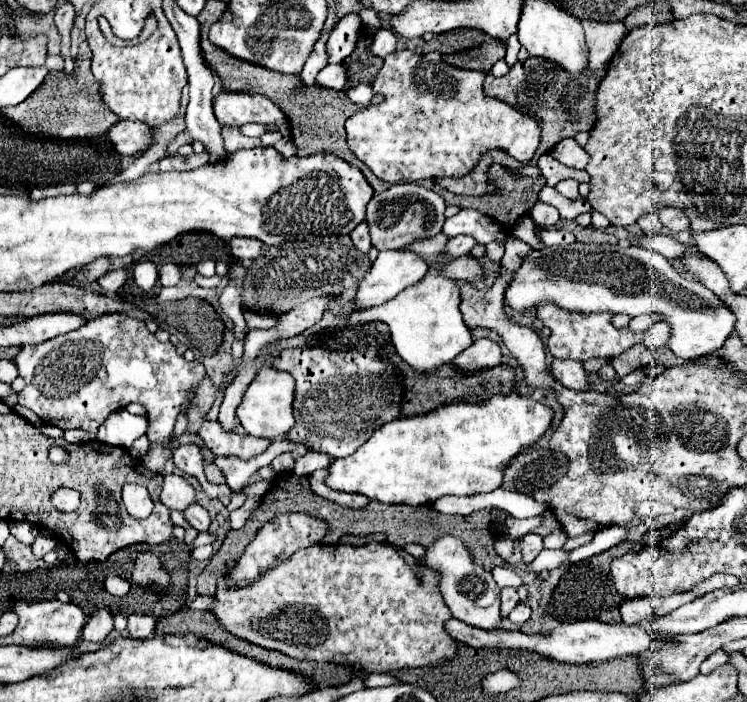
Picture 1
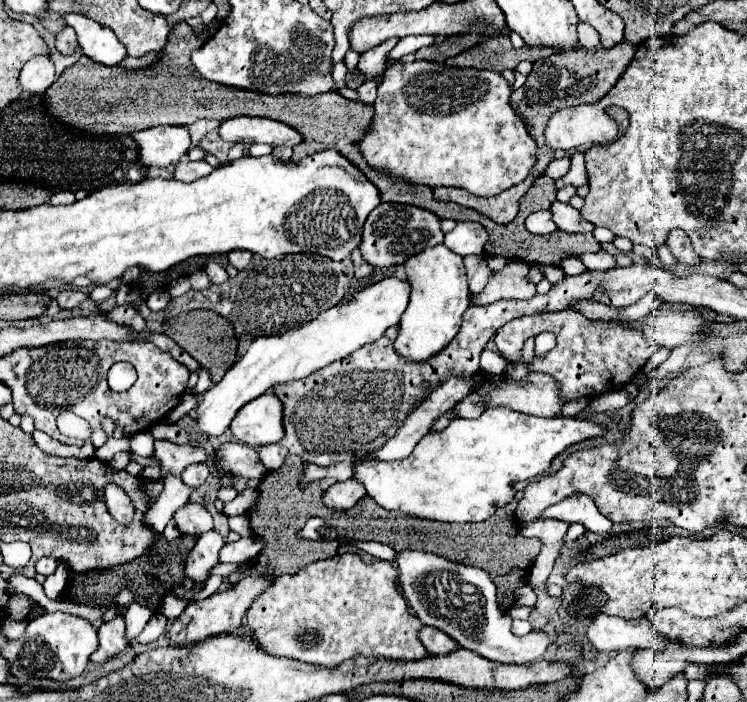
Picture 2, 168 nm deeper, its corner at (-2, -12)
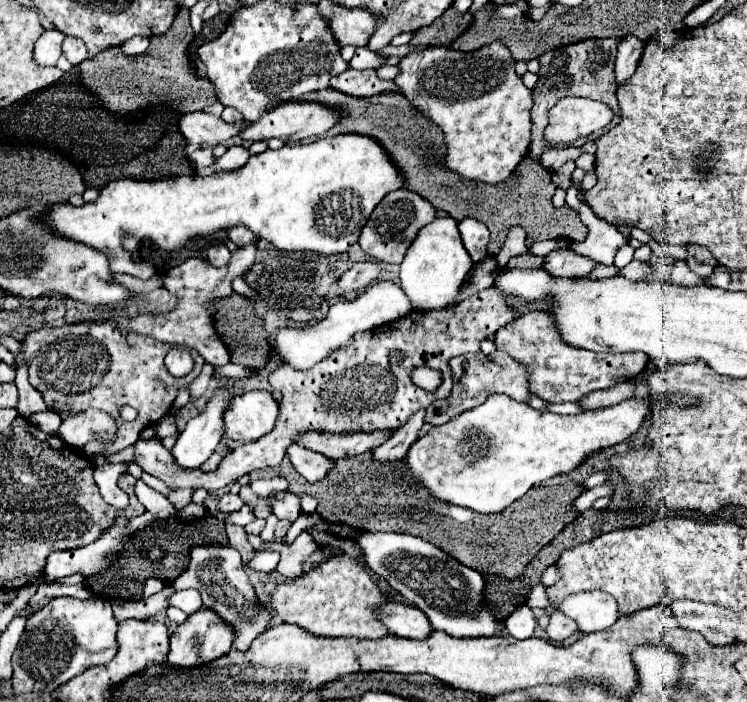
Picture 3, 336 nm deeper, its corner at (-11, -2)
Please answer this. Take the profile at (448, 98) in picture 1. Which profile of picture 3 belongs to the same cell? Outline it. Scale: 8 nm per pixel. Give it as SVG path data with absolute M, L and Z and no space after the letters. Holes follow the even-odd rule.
M491 42L475 52L457 52L443 46L431 46L421 52L411 52L401 60L401 72L395 84L405 98L443 128L447 144L447 166L471 180L497 184L509 178L515 166L527 156L531 142L531 90L515 74L515 60L501 42Z

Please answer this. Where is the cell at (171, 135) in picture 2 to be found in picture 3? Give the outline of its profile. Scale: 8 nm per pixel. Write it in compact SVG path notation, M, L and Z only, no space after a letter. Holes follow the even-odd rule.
M189 112L179 122L179 128L189 144L209 144L209 146L217 146L237 136L245 126L247 126L245 120L229 124L223 118L217 118L209 112Z

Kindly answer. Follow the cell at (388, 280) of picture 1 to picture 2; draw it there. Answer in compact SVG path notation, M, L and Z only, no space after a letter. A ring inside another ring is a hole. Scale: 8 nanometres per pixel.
M394 276L384 278L358 292L354 300L336 304L334 308L322 312L320 316L316 316L312 322L304 324L298 330L290 330L278 336L256 338L248 348L248 352L242 356L242 360L236 362L224 374L224 378L204 394L196 410L198 434L202 434L202 438L220 436L246 402L264 394L274 384L308 376L314 370L324 368L330 362L348 356L360 346L378 340L388 326L396 326L400 322L400 316L408 306L408 296L410 296L408 280L400 280Z

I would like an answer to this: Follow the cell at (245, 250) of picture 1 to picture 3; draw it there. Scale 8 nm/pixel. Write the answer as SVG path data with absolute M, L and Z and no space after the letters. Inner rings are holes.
M233 226L231 230L227 230L227 236L237 244L237 246L245 246L249 242L255 240L255 234L251 234L251 230L247 230L245 226Z

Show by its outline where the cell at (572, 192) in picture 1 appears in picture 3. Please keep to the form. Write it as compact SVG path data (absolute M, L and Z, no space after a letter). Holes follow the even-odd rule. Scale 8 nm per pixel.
M565 162L559 170L555 170L555 172L553 172L553 182L555 182L555 186L561 186L561 188L567 190L567 188L571 186L569 178L571 178L573 170L575 170L575 162Z

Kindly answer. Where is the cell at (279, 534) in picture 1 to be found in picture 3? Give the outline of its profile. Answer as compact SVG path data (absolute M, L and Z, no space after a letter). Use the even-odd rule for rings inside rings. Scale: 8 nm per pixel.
M201 608L195 614L191 614L187 622L177 626L175 634L171 636L171 652L167 656L167 664L171 664L173 668L191 670L195 666L213 662L215 658L221 658L231 650L231 640L233 640L231 626L227 626L213 610Z

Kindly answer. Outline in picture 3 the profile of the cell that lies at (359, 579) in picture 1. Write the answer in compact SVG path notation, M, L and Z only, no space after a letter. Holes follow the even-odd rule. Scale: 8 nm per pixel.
M341 556L323 562L297 580L277 586L267 608L279 616L279 620L297 624L315 636L355 636L373 640L387 634L387 628L373 614L373 604L383 604L387 600L389 596L375 586L363 564L349 556Z

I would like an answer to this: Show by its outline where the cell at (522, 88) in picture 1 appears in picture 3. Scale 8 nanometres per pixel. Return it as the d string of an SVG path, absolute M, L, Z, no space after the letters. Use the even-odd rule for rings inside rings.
M619 38L583 40L583 42L577 42L577 44L571 44L571 46L549 50L539 58L541 70L539 70L539 82L533 88L533 110L531 110L533 136L531 136L529 154L531 154L533 160L539 160L541 152L545 148L549 148L549 144L543 140L547 116L549 116L551 106L555 106L555 102L559 102L565 96L583 96L583 98L599 100L599 102L605 102L607 106L611 106L615 116L611 124L606 127L606 133L607 130L619 123L621 118L619 104L617 104L617 98L615 98L615 74L613 74L617 44L619 44Z

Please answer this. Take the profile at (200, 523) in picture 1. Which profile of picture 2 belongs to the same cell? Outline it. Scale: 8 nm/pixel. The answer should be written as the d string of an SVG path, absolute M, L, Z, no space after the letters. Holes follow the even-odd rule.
M204 532L198 536L196 546L188 554L186 560L186 576L194 580L194 590L198 590L198 584L202 584L208 576L208 570L218 564L218 552L224 546L224 538L216 532Z

